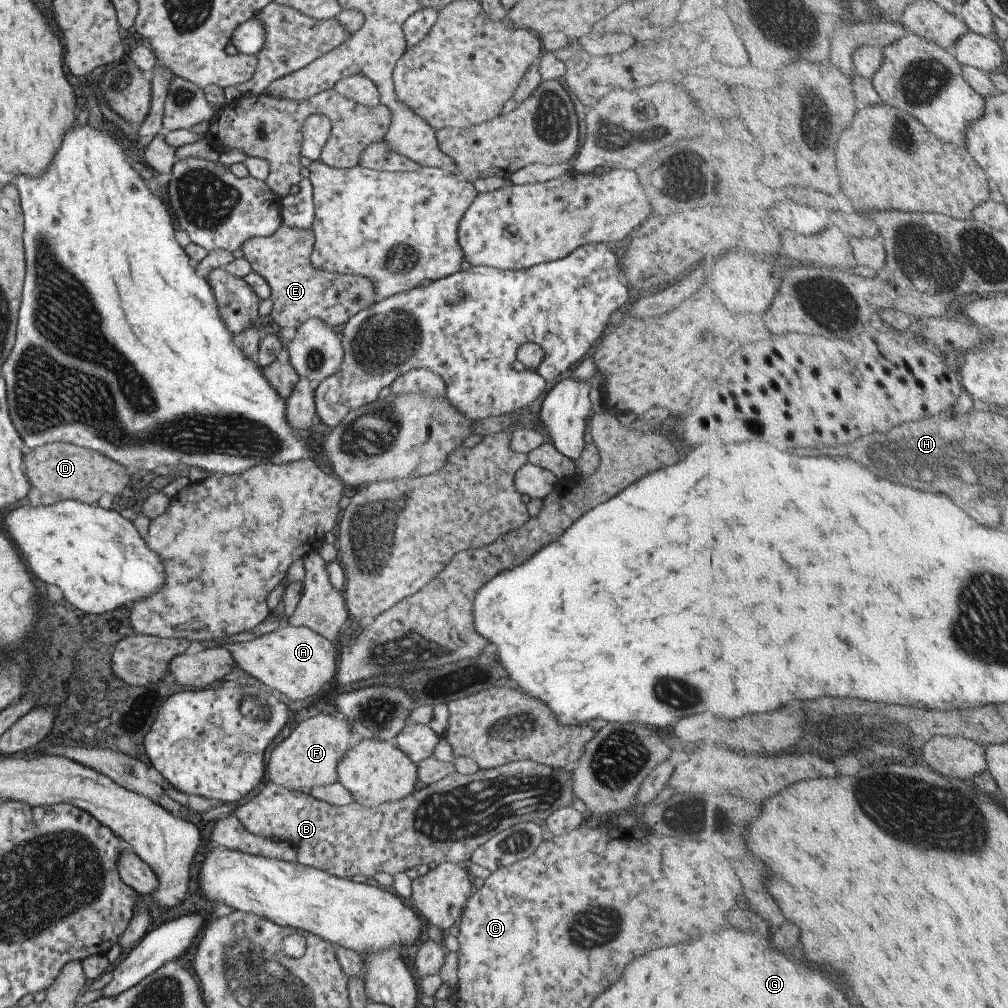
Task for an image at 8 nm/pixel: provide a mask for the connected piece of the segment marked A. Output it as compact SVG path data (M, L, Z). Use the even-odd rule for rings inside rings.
M281 624L273 632L255 637L254 639L239 642L230 642L226 645L231 653L233 664L244 673L257 679L265 688L274 693L283 694L289 700L305 700L321 690L321 686L328 686L334 682L336 675L337 656L339 649L336 644L323 638L320 634L309 630L307 627L292 627Z

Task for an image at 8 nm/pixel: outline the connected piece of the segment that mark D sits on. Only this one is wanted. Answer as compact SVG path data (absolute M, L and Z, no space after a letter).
M45 444L41 448L35 448L25 468L29 484L33 484L33 488L41 492L41 504L53 504L59 500L95 504L103 494L111 494L113 497L120 495L129 480L124 466L97 452L71 444Z

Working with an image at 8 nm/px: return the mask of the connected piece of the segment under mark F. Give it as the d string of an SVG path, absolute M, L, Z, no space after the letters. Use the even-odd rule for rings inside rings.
M317 712L301 721L271 752L267 762L268 781L290 791L305 791L337 781L336 766L358 736L349 730L346 720L333 718L334 714Z

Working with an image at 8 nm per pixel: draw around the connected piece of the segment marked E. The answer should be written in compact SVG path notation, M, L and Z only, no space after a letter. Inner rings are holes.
M281 224L268 237L247 239L241 246L242 257L270 286L272 309L270 316L279 328L297 328L308 318L318 318L326 325L341 326L356 312L372 305L376 300L373 286L357 275L315 270L310 263L314 236L311 230L292 229Z

